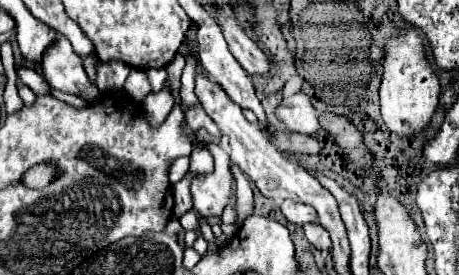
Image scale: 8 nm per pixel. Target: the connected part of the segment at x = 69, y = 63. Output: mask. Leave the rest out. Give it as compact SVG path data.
M58 37L58 41L44 53L42 71L48 85L58 91L78 95L86 103L100 99L100 91L90 83L82 59L74 53L66 37Z

